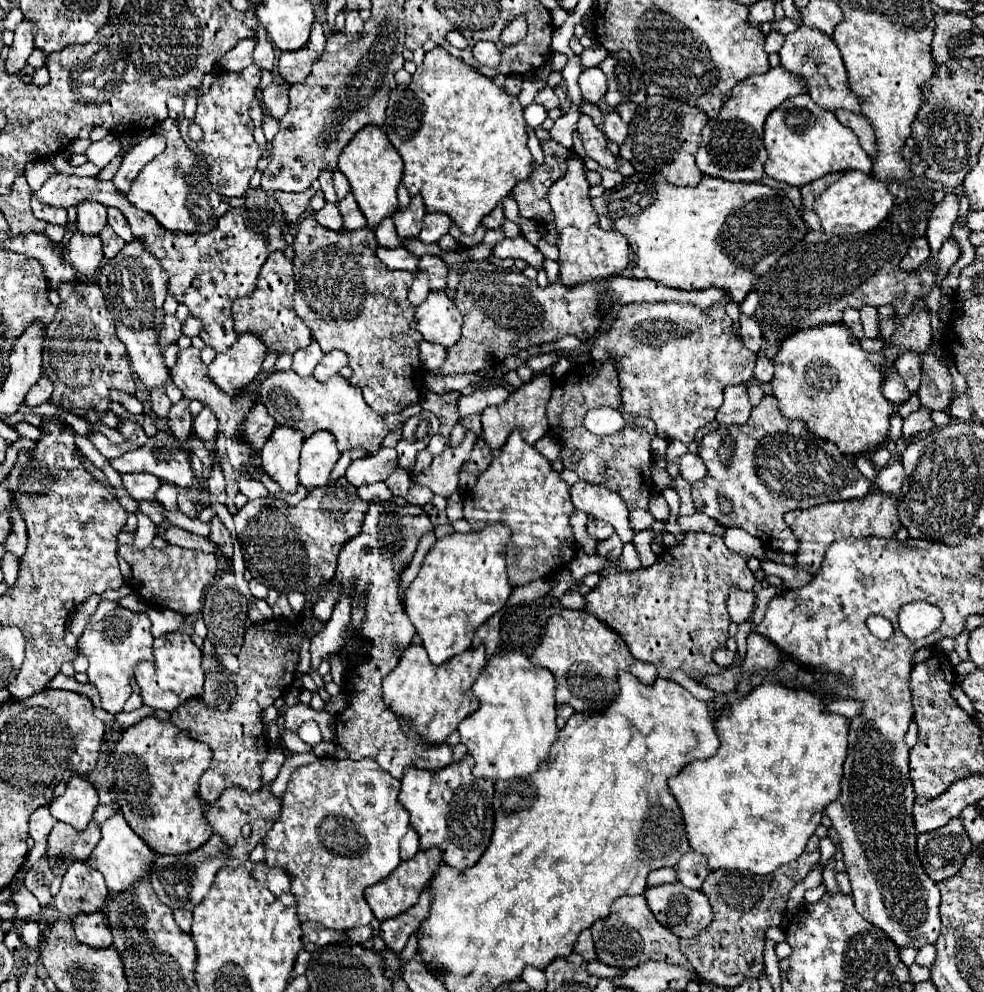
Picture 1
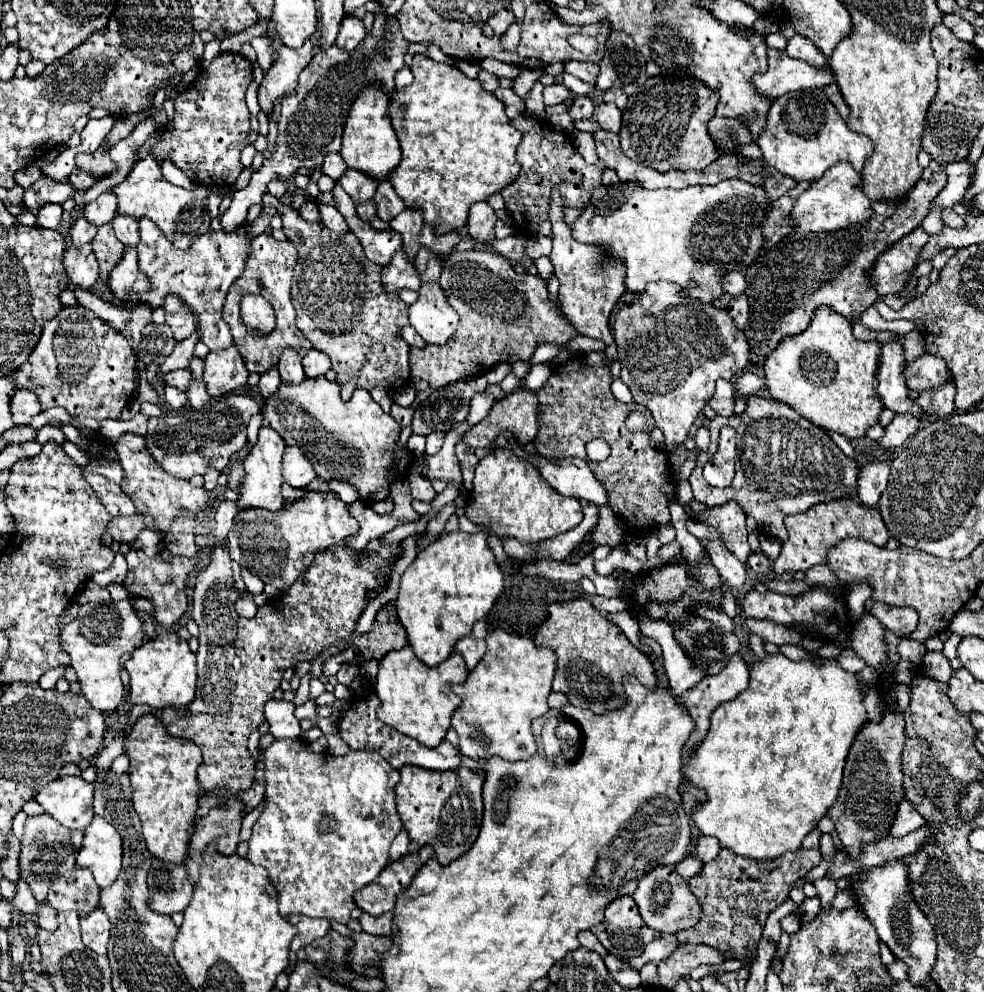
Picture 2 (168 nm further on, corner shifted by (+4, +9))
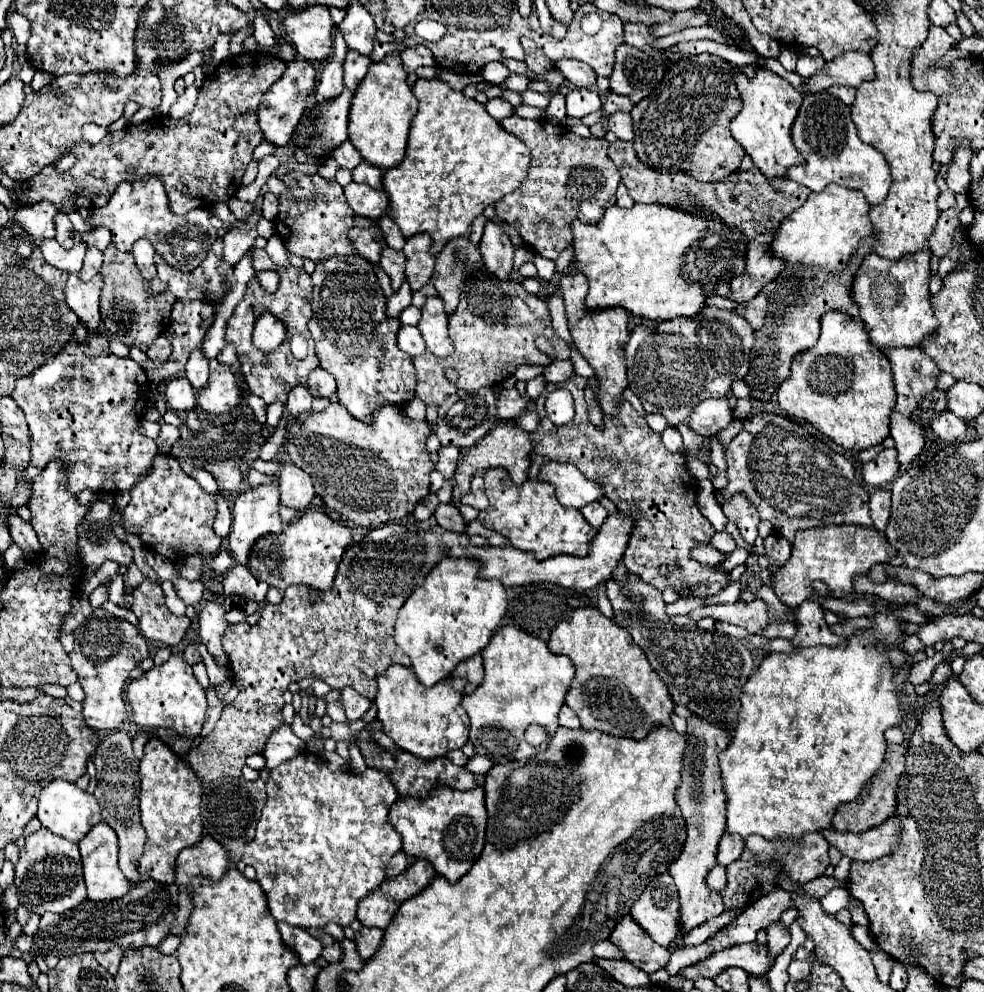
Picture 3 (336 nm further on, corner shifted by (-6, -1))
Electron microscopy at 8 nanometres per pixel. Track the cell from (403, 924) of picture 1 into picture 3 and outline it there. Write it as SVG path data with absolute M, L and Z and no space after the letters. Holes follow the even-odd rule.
M361 928L357 934L355 934L355 946L357 946L357 952L359 952L359 956L363 958L363 960L369 960L375 952L377 952L377 948L379 948L379 944L381 944L381 938L383 938L383 930L379 930L379 928Z

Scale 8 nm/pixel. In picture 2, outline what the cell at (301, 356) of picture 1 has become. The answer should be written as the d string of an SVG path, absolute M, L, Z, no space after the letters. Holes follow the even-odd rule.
M283 350L281 360L279 360L279 364L277 364L283 382L291 382L291 384L303 382L305 372L303 372L301 360L303 360L303 356L301 356L297 350Z

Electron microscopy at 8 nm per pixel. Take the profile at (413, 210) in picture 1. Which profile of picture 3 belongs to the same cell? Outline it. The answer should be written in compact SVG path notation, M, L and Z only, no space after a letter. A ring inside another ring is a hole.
M427 234L413 236L405 242L405 248L403 248L403 254L407 258L405 276L413 292L421 290L425 284L431 282L435 256L429 252L429 248L431 248L431 240Z

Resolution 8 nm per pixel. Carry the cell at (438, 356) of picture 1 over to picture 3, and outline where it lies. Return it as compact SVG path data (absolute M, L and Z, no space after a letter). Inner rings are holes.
M401 326L397 332L397 346L409 356L419 356L425 352L425 342L417 326Z

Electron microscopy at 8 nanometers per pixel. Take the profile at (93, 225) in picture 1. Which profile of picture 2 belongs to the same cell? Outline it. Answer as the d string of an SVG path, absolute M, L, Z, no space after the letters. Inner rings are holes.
M79 212L79 216L73 222L73 228L71 228L71 240L81 246L81 244L91 242L93 236L95 236L95 232L97 232L97 226L91 224L91 222L87 222L87 218L83 218L83 214Z

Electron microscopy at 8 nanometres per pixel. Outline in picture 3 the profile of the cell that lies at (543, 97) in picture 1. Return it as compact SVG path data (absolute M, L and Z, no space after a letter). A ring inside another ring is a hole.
M575 88L567 92L567 114L583 118L595 110L601 110L601 96L591 88Z

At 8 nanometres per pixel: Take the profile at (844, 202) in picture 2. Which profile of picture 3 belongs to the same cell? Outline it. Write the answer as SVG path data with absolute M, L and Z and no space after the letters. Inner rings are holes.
M829 184L823 192L811 192L805 204L793 210L775 230L769 250L775 258L787 264L811 266L819 272L843 272L849 256L855 252L861 238L873 234L873 224L869 218L869 204L865 196L857 190L845 186Z

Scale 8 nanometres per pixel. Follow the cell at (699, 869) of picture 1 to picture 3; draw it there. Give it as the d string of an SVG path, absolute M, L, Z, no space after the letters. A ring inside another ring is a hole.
M723 834L719 842L719 850L717 850L717 862L723 866L729 866L733 860L741 856L743 848L745 848L745 840L741 840L741 836Z

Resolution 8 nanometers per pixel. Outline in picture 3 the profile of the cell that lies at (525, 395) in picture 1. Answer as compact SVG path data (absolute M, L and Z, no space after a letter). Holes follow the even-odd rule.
M501 422L497 424L485 438L481 438L473 448L469 448L459 462L459 468L453 476L455 486L453 486L453 498L461 498L463 494L469 492L469 484L473 480L473 474L477 470L487 470L487 468L503 468L509 472L511 480L515 484L521 484L527 480L527 470L529 470L529 452L531 452L533 444L531 444L531 434L523 432L521 428L517 428L513 422Z

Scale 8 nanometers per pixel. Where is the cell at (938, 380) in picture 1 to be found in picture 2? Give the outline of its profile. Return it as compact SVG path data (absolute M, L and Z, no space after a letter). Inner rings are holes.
M945 380L941 386L935 386L931 390L921 390L921 394L915 402L927 414L947 416L947 414L953 414L953 410L955 410L953 396L955 396L955 384L951 380Z

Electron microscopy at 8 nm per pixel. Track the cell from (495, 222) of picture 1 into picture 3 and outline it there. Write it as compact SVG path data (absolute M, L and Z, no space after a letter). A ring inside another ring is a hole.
M491 220L485 224L485 234L481 238L479 248L481 248L483 260L485 260L487 272L501 280L509 280L509 274L513 270L515 248L499 224L495 224Z

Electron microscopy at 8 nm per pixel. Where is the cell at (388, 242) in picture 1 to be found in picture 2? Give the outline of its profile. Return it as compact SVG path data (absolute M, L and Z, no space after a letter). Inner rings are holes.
M369 200L369 202L365 202L365 204L359 204L359 206L357 206L357 214L359 214L359 218L363 218L363 222L369 224L371 220L377 218L377 214L375 214L375 202Z

